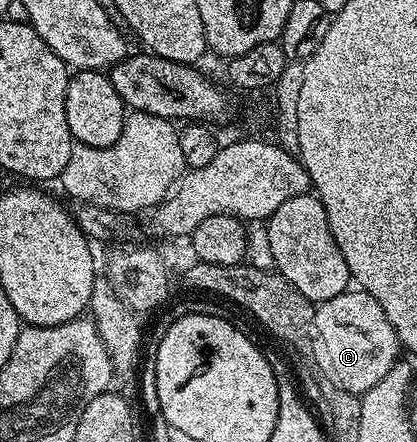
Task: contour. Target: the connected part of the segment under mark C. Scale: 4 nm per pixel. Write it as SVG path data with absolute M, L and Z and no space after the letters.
M350 289L340 294L339 297L318 304L314 310L313 330L314 366L324 372L325 378L334 385L346 389L355 396L365 394L372 385L377 385L387 375L387 370L398 362L397 353L400 353L401 346L394 327L387 319L382 306L366 291Z

